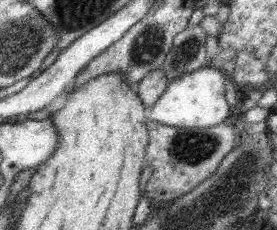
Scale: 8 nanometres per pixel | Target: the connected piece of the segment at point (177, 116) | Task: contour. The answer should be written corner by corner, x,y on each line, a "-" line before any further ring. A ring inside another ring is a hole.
209,65
173,78
149,107
151,119
161,125
186,128
208,128
226,121
229,105
225,101
223,74
222,69

